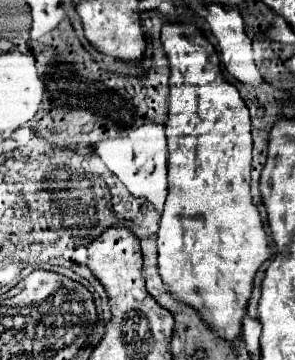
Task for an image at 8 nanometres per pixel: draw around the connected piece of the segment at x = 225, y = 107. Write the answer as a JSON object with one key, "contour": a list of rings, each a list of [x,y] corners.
{"contour":[[[164,23],[162,35],[160,35],[162,47],[166,51],[168,63],[170,63],[170,95],[168,95],[168,119],[166,119],[166,137],[168,137],[168,199],[164,205],[164,213],[160,219],[160,231],[158,231],[158,267],[160,267],[160,277],[166,283],[168,293],[172,293],[178,301],[192,305],[200,317],[212,327],[218,329],[218,335],[232,341],[238,337],[242,329],[242,317],[246,311],[246,303],[252,293],[252,281],[254,273],[262,265],[262,261],[270,259],[274,251],[270,249],[270,241],[266,237],[266,231],[262,227],[262,219],[258,209],[252,205],[250,197],[250,163],[252,163],[252,133],[250,133],[250,113],[246,103],[242,101],[238,89],[224,79],[222,69],[220,69],[220,57],[216,49],[210,45],[210,41],[202,35],[198,27],[186,27],[184,23]]]}

